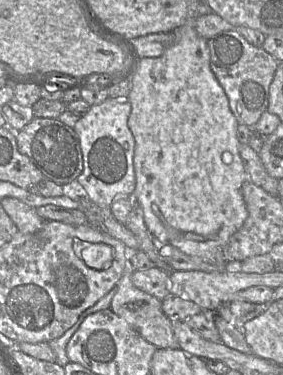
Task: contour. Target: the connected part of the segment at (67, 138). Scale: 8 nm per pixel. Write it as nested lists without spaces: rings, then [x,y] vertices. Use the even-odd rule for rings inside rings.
[[[34,117],[17,132],[16,140],[19,151],[31,159],[45,179],[65,185],[77,179],[83,171],[83,154],[79,136],[74,128],[59,119]]]

